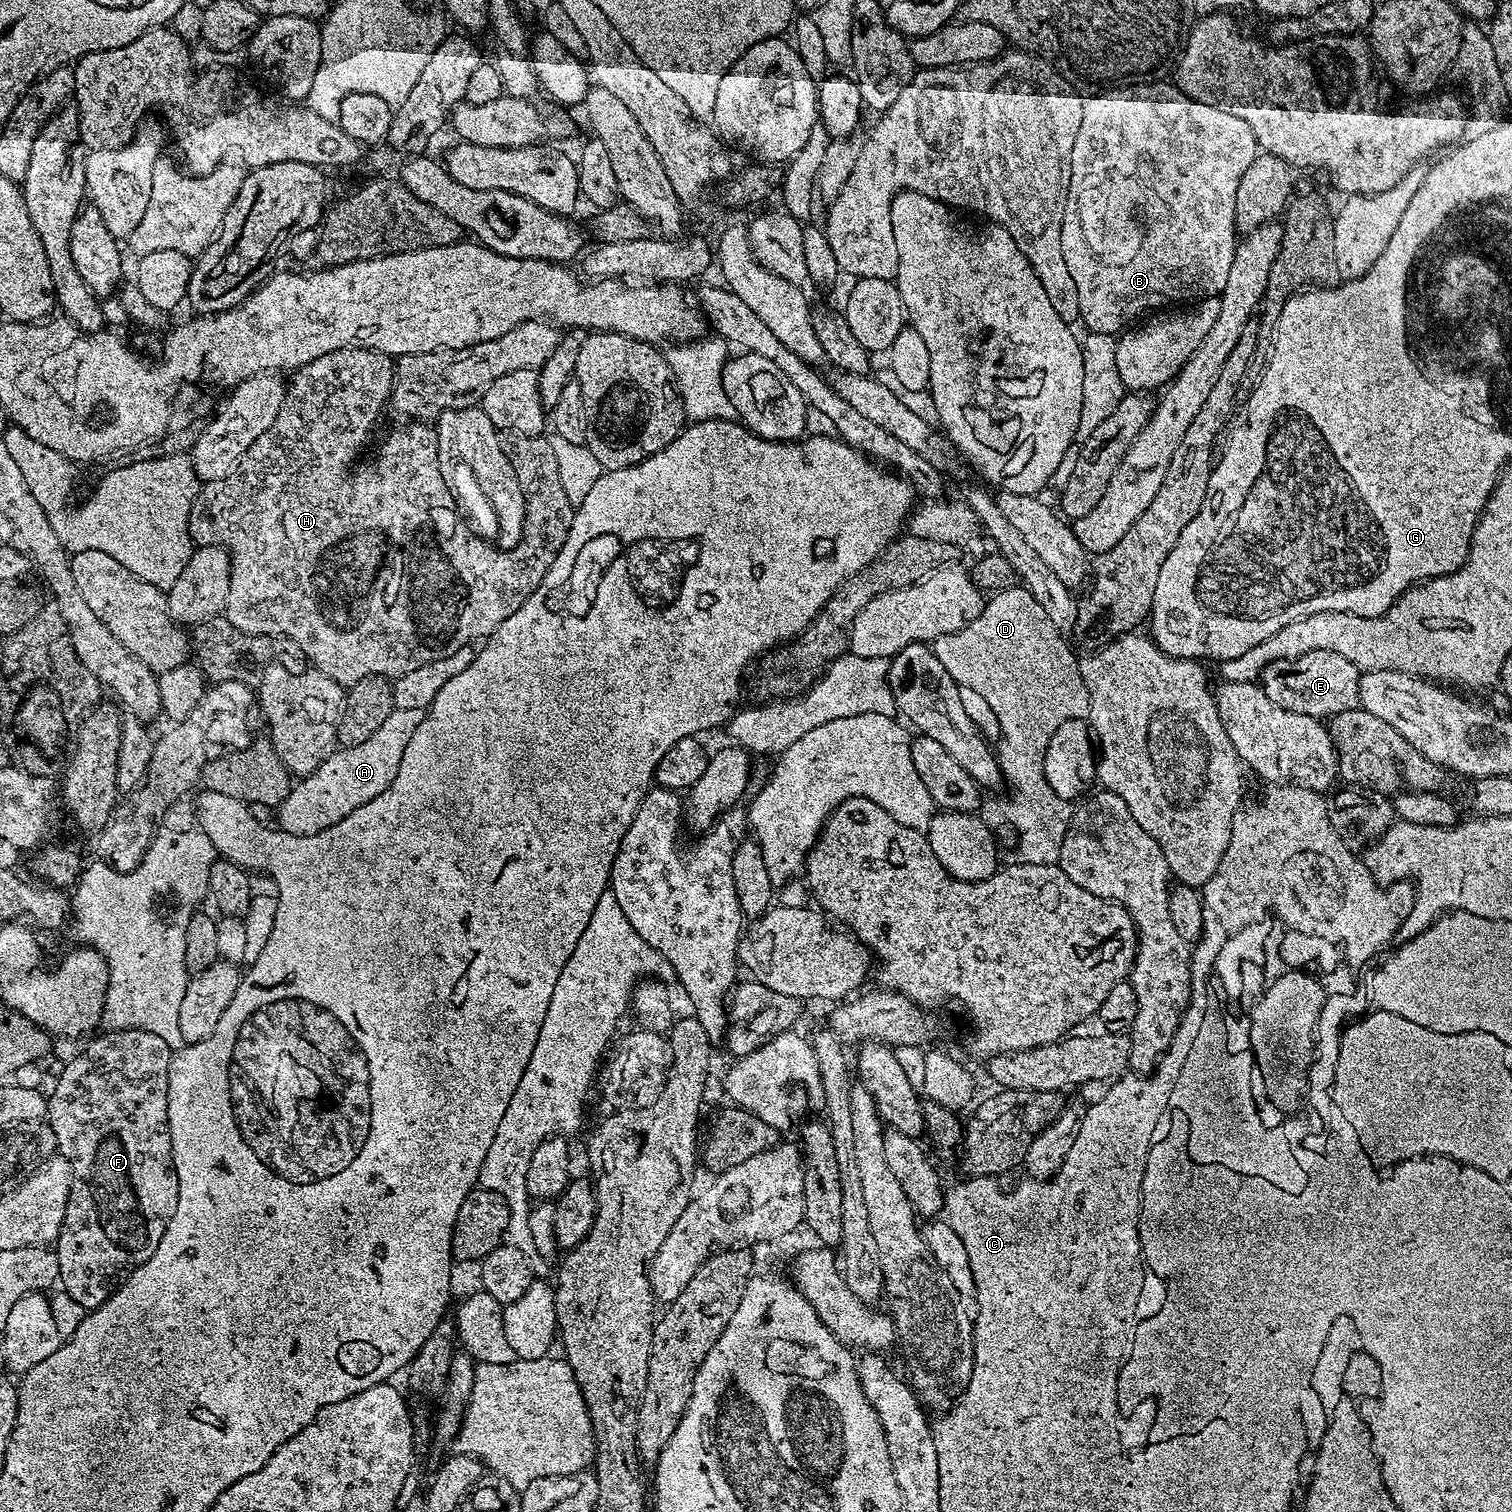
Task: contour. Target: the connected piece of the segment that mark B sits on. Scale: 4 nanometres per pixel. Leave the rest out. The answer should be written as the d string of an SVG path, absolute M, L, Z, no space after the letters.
M1104 90L1099 94L1089 95L1084 101L1082 126L1078 126L1078 138L1074 138L1072 169L1068 179L1068 201L1064 207L1064 221L1060 231L1062 258L1066 262L1066 270L1078 294L1080 320L1088 327L1089 333L1116 334L1127 329L1137 318L1153 310L1179 305L1176 304L1179 300L1195 302L1208 296L1220 296L1230 275L1238 243L1236 227L1238 184L1242 182L1242 176L1246 174L1246 170L1250 170L1250 162L1254 162L1258 154L1256 129L1249 120L1240 115L1239 111L1198 102L1179 90L1173 91L1173 96L1131 96L1128 92L1120 91L1124 90Z

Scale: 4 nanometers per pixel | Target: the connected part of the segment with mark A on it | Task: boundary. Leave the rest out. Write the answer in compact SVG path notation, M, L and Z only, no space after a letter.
M393 710L366 742L340 748L333 756L325 755L314 771L296 782L300 784L289 787L287 798L278 806L279 831L289 837L319 836L322 830L332 828L334 822L342 822L346 814L354 814L358 806L366 806L366 802L378 798L390 786L417 723L417 713Z

